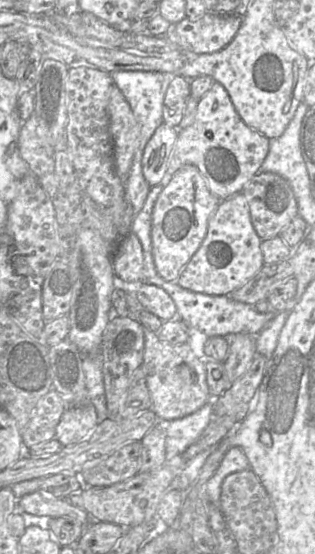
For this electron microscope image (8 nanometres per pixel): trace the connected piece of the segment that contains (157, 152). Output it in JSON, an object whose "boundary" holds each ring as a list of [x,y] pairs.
{"boundary":[[[163,122],[147,142],[142,155],[142,171],[150,187],[156,186],[162,181],[177,136],[178,128]]]}

